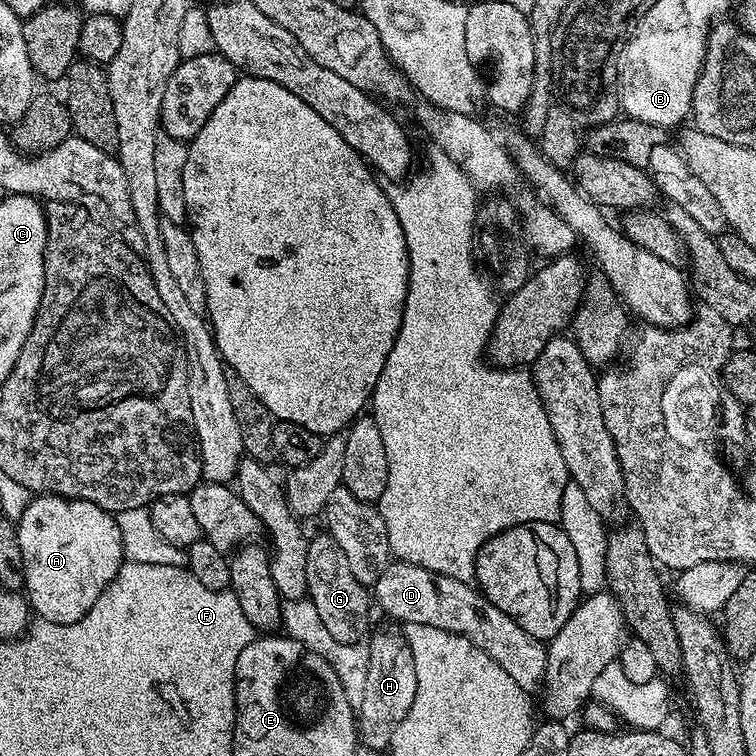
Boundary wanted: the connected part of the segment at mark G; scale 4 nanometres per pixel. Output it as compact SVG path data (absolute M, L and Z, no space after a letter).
M327 532L309 539L306 556L308 598L315 604L328 633L342 643L361 643L369 633L372 598L369 589L351 573L346 552Z

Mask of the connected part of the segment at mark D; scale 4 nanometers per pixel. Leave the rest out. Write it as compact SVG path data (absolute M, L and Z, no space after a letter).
M392 562L389 563L386 570L382 570L382 578L378 578L378 582L374 586L374 604L377 609L380 607L386 615L393 616L396 620L404 620L405 625L434 626L438 630L453 632L474 642L474 646L478 646L478 650L490 654L490 658L494 658L494 662L498 662L498 666L502 666L502 670L506 670L506 674L510 674L510 678L514 678L514 682L518 682L518 686L522 686L524 692L535 693L535 688L537 691L544 683L548 665L548 649L545 641L536 640L530 634L526 634L526 630L522 630L522 626L518 626L518 622L514 622L514 618L502 614L502 610L498 610L498 606L491 604L479 587L473 586L471 583L468 585L464 580L467 579L456 574L431 572L417 564Z

